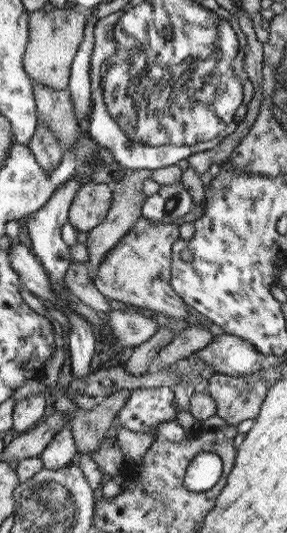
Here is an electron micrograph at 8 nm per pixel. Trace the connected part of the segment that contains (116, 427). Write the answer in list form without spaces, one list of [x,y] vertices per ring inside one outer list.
[[[171,387],[132,389],[110,429],[109,440],[116,443],[116,432],[124,428],[139,437],[145,433],[149,440],[164,440],[160,439],[159,434],[155,434],[155,437],[152,434],[159,428],[160,422],[177,420],[174,399],[174,390]]]

